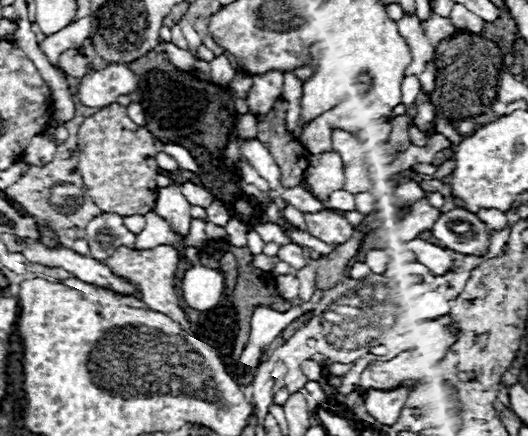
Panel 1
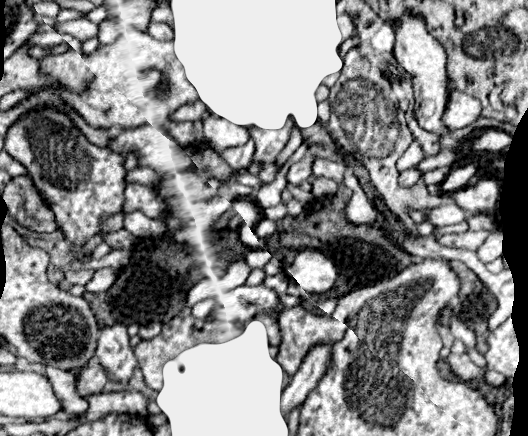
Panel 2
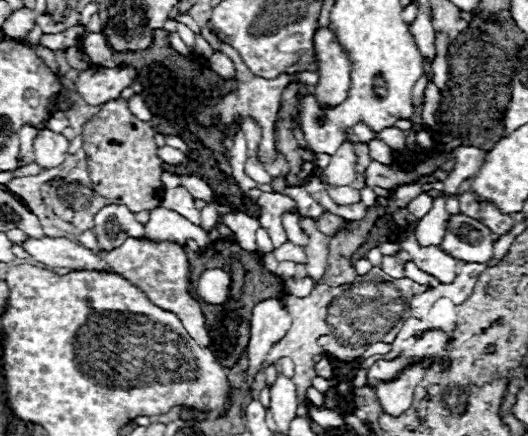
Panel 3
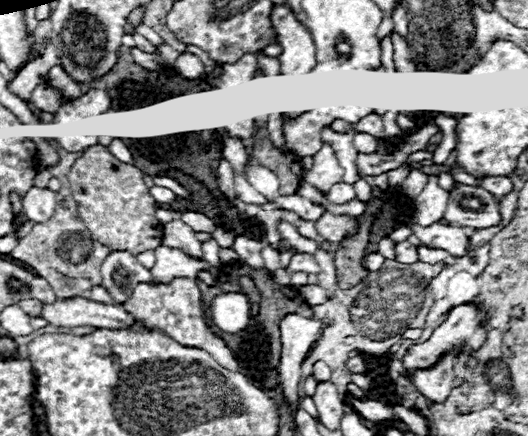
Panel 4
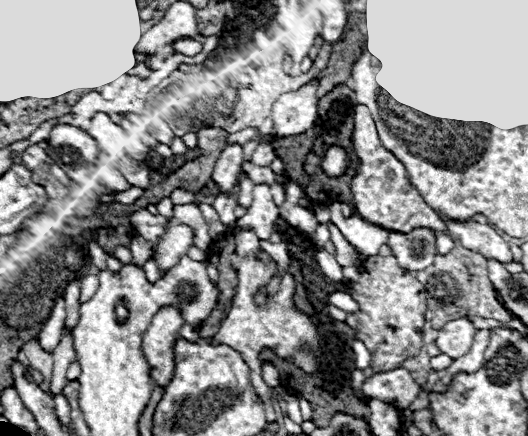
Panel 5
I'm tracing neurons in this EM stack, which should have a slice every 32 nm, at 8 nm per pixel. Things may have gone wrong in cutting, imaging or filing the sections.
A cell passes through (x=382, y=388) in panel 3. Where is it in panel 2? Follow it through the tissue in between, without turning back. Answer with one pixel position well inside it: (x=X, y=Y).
(x=462, y=109)

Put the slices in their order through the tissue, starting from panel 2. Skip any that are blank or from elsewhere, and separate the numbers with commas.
2, 1, 4, 3, 5

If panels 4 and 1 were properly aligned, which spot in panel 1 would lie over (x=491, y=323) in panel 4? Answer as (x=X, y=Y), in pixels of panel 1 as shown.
(x=451, y=344)

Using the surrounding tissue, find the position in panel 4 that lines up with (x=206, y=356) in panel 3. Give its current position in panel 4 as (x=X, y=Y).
(x=242, y=381)

